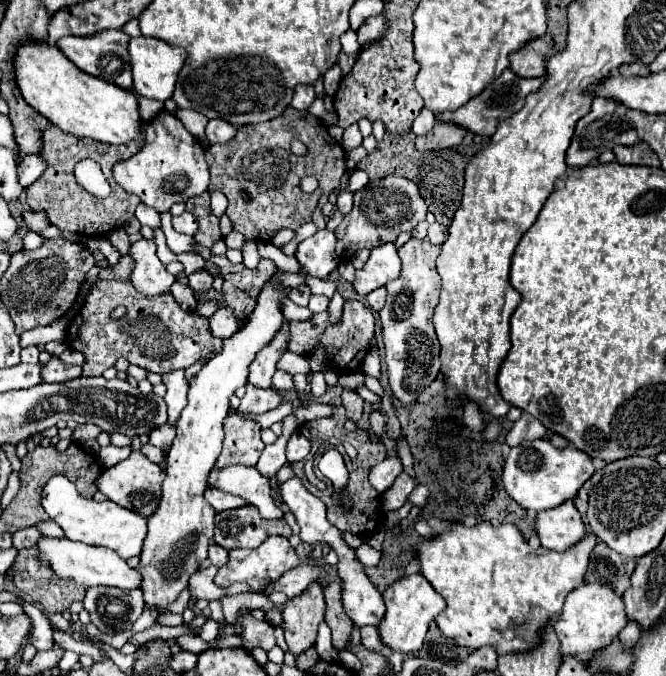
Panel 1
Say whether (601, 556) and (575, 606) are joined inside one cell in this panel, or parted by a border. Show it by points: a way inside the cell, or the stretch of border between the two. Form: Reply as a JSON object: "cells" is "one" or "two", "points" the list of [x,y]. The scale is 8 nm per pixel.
{"cells":"two","points":[[585,582],[607,583],[608,585],[611,585],[614,588],[614,591],[616,593],[623,595]]}

